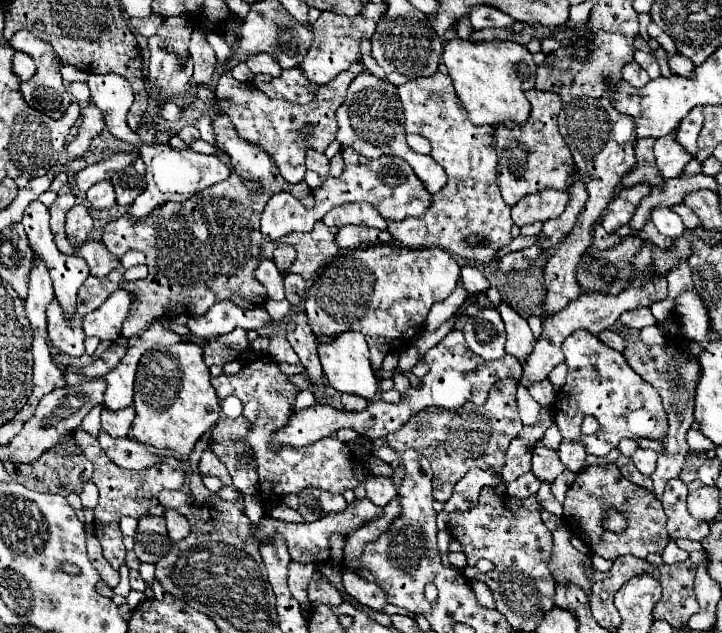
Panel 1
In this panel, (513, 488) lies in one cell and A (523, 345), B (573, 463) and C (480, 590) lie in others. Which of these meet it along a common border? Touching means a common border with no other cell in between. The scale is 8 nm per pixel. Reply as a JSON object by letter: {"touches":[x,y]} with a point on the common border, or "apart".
{"A":"apart","B":"apart","C":"apart"}

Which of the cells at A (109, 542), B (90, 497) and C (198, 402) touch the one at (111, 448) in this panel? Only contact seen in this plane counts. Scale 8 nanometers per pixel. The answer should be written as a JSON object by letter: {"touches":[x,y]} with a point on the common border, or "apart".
{"A":{"touches":[120,465]},"B":"apart","C":{"touches":[140,441]}}

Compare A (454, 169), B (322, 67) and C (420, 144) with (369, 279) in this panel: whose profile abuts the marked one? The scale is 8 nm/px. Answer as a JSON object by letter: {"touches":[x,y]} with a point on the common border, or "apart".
{"A":{"touches":[426,247]},"B":"apart","C":"apart"}

